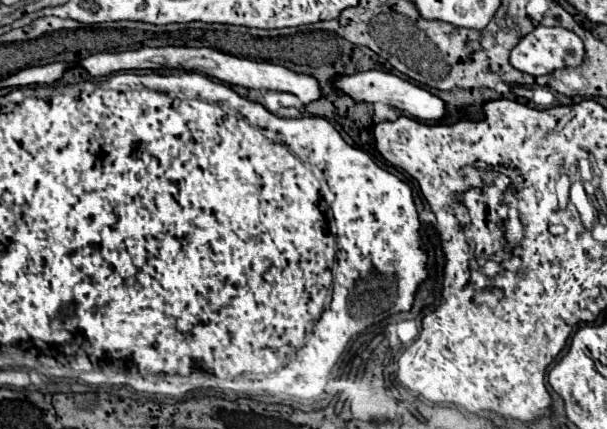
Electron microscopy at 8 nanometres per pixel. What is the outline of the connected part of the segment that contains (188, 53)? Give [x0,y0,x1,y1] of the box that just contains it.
[81,47,321,105]

